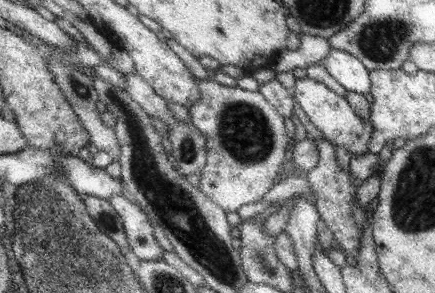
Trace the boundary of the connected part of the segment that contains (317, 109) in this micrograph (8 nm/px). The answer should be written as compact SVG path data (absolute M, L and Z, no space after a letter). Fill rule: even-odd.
M308 77L298 78L293 88L293 97L303 108L310 122L320 130L323 138L332 142L334 146L344 146L353 156L362 156L368 152L368 146L371 144L372 132L375 127L372 126L370 119L363 119L356 114L355 109L350 105L343 95L336 94L325 83L316 82L315 79Z

